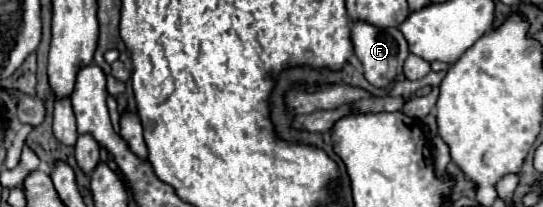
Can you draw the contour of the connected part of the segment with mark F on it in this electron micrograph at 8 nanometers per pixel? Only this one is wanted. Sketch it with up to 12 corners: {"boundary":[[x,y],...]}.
{"boundary":[[353,21],[353,53],[365,79],[385,87],[403,71],[397,27]]}

